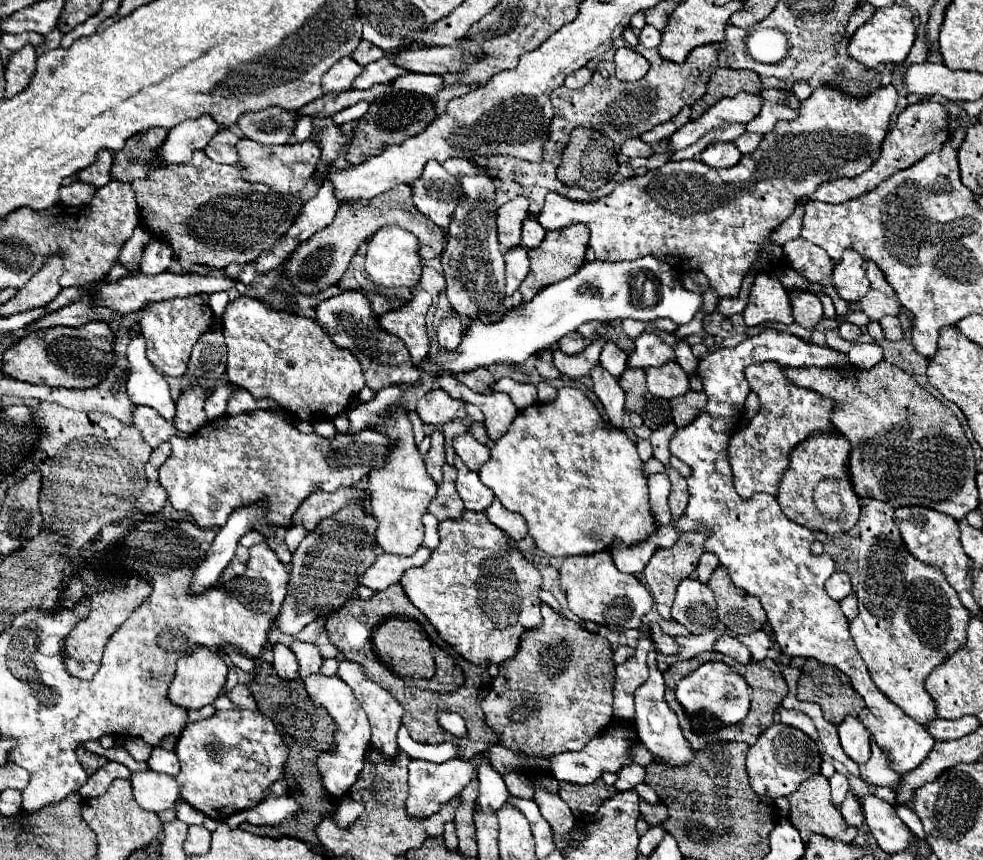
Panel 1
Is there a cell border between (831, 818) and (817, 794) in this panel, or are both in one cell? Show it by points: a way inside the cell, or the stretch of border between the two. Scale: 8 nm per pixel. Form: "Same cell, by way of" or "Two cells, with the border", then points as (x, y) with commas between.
Same cell, by way of (822, 806)

